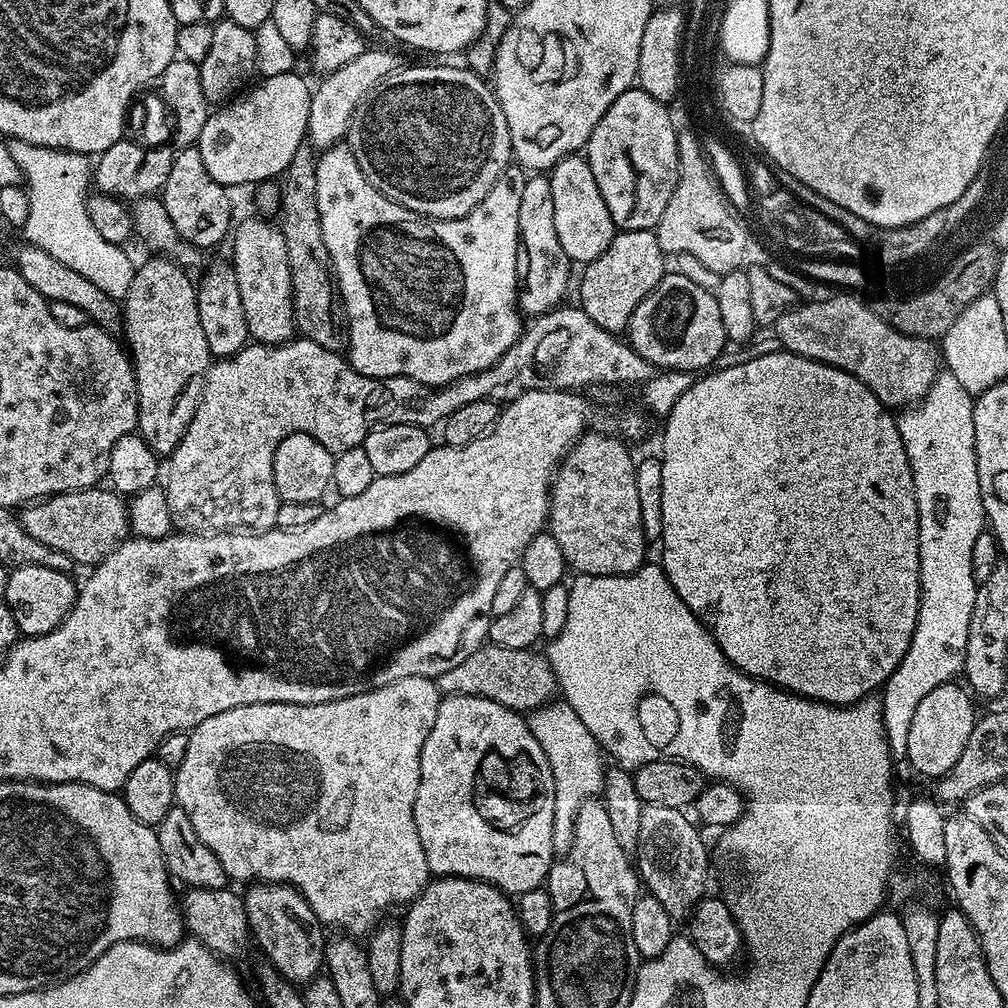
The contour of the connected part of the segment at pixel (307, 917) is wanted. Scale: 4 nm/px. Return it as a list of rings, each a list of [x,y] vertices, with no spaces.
[[[256,882],[251,885],[248,893],[243,893],[242,899],[246,918],[250,929],[251,939],[264,951],[263,959],[273,964],[276,973],[286,978],[293,986],[303,986],[321,975],[324,968],[324,945],[326,943],[325,929],[320,919],[310,910],[304,895],[290,884],[278,884],[275,882]]]

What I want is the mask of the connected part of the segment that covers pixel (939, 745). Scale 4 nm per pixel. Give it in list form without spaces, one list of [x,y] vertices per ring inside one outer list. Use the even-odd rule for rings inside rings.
[[[949,682],[932,690],[919,703],[914,712],[914,720],[910,725],[907,739],[907,763],[912,763],[916,772],[924,776],[939,778],[947,774],[950,766],[962,758],[962,750],[966,750],[966,742],[970,742],[970,734],[974,730],[978,719],[978,711],[972,705],[973,697],[967,687],[959,686],[956,682]]]

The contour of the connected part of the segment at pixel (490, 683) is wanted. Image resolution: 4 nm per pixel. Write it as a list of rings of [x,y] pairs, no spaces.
[[[488,642],[479,648],[466,662],[446,670],[446,674],[435,677],[437,688],[444,696],[481,696],[490,698],[502,706],[521,714],[534,708],[541,708],[557,695],[556,675],[547,655],[536,653],[532,648],[506,650],[502,646]]]

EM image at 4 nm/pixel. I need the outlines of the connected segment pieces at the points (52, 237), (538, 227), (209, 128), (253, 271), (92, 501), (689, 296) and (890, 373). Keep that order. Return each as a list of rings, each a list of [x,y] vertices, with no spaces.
[[[9,139],[7,146],[11,157],[18,164],[18,170],[23,173],[22,180],[28,194],[28,217],[22,229],[23,235],[28,235],[25,236],[27,243],[46,250],[46,254],[54,254],[54,258],[58,258],[62,266],[70,266],[70,270],[78,270],[78,274],[82,274],[82,278],[86,278],[89,282],[94,282],[98,290],[102,290],[117,302],[123,301],[124,295],[130,290],[134,263],[132,264],[131,258],[124,253],[125,249],[121,245],[106,242],[106,238],[98,234],[94,222],[90,222],[84,187],[87,184],[89,187],[93,179],[93,161],[82,152],[67,152],[61,148],[43,148],[21,140]]]
[[[532,174],[525,179],[524,189],[520,191],[518,230],[522,249],[522,287],[518,292],[518,303],[525,317],[535,318],[565,303],[564,295],[568,292],[568,279],[573,268],[566,250],[562,250],[562,242],[558,242],[558,230],[554,226],[554,194],[547,175]]]
[[[295,71],[278,74],[278,76],[262,78],[259,83],[260,84],[254,87],[250,92],[245,91],[242,95],[231,99],[222,107],[219,107],[217,109],[219,110],[218,112],[213,111],[209,115],[205,126],[202,128],[202,134],[199,135],[196,143],[196,147],[202,154],[203,165],[206,166],[206,170],[209,171],[210,176],[220,185],[227,188],[234,188],[234,186],[240,186],[242,184],[253,183],[252,185],[255,185],[277,179],[280,175],[282,175],[282,173],[284,173],[285,169],[289,166],[294,153],[296,153],[296,150],[298,150],[298,146],[300,146],[307,137],[310,98],[312,97],[310,84],[307,84],[307,82],[300,75],[298,75],[298,72]]]
[[[256,216],[235,225],[230,236],[230,263],[238,278],[238,294],[242,294],[249,337],[258,344],[286,344],[297,335],[286,242],[279,227],[268,221],[271,219]]]
[[[108,486],[63,492],[29,503],[19,509],[18,519],[30,538],[50,546],[50,550],[62,550],[76,566],[100,564],[130,536],[129,505],[125,497]]]
[[[665,274],[658,286],[654,286],[654,290],[650,290],[650,294],[646,294],[642,302],[638,302],[626,329],[626,340],[634,351],[642,354],[642,358],[656,365],[657,369],[673,368],[676,372],[703,373],[711,369],[717,363],[715,360],[724,352],[726,333],[720,313],[720,301],[715,295],[712,297],[698,281],[691,280],[688,276],[672,277],[672,274]]]
[[[838,295],[842,296],[832,296],[829,300],[812,300],[809,304],[800,302],[786,310],[786,314],[782,314],[782,318],[778,318],[774,325],[776,336],[780,339],[779,347],[802,358],[829,364],[838,370],[846,370],[846,374],[854,374],[854,378],[858,378],[858,382],[869,388],[889,410],[903,410],[919,404],[942,371],[942,356],[937,345],[933,341],[907,336],[894,330],[894,326],[890,326],[877,314],[875,307],[868,305],[867,308],[856,297],[859,295]]]

